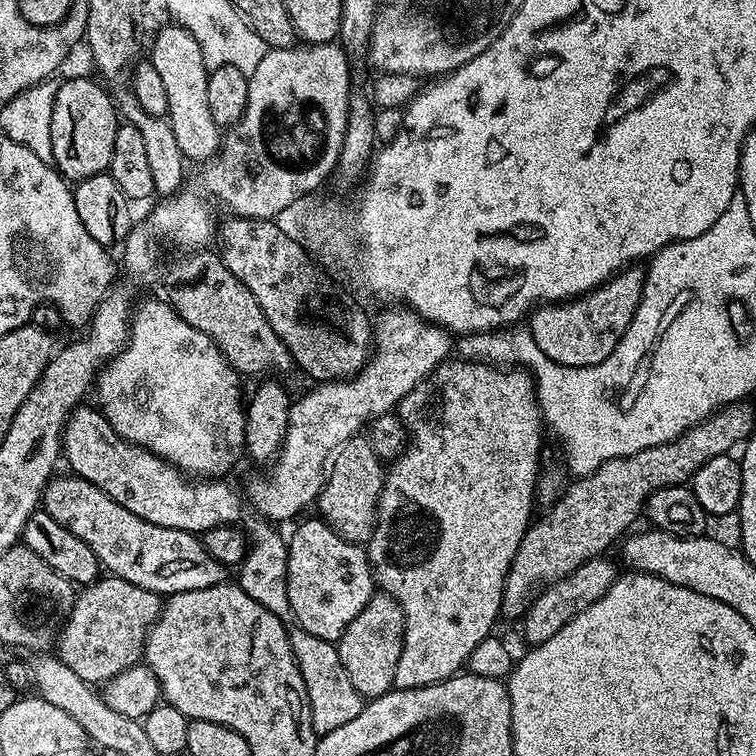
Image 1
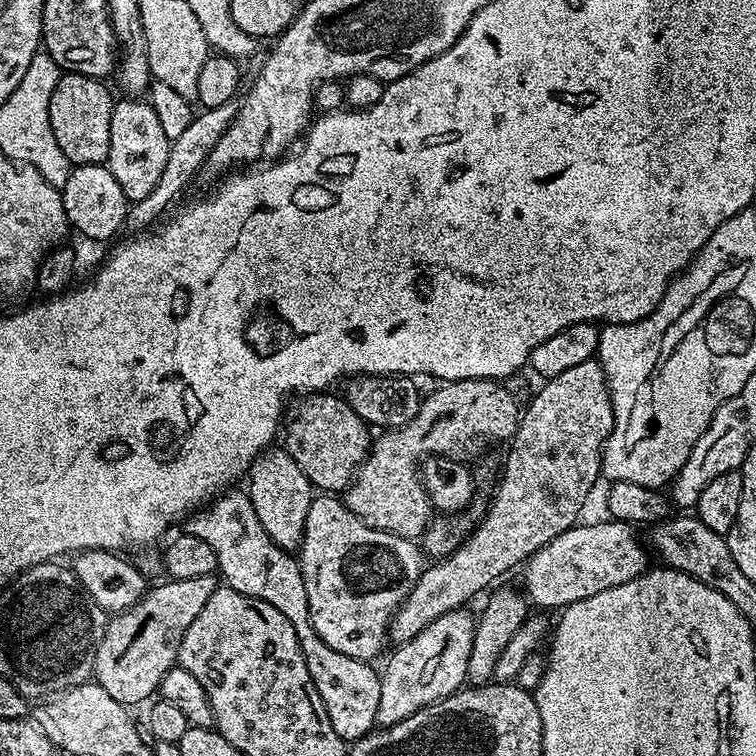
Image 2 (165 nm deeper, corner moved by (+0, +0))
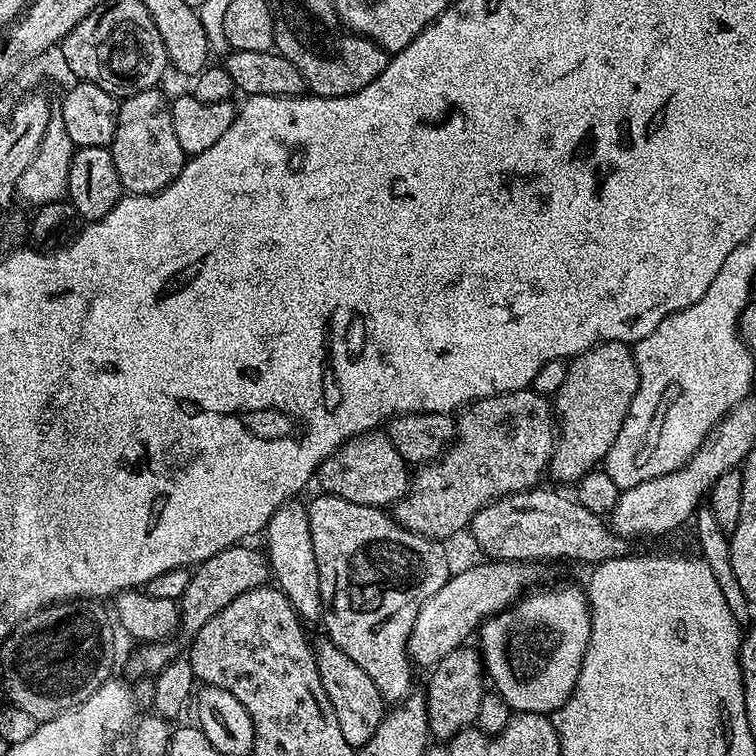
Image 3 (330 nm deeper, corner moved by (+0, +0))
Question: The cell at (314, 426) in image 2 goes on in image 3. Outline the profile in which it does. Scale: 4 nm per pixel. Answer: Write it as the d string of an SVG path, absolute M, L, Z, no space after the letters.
M373 430L347 440L343 448L327 456L319 466L319 480L327 495L346 498L346 502L358 502L358 506L387 509L407 496L410 465L398 450L394 450L387 434Z

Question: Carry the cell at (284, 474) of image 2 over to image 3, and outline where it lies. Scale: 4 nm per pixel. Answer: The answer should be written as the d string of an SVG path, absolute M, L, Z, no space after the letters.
M293 498L274 510L266 529L266 555L275 587L287 594L301 621L319 621L324 614L324 603L318 582L318 558L314 558L314 542L310 539L308 509L303 503L300 505L300 502Z

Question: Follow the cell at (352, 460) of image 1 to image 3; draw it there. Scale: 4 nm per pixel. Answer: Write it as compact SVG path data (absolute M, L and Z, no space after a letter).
M521 390L518 392L504 392L500 396L487 396L481 400L473 400L459 413L456 420L456 438L448 446L447 452L440 457L438 462L431 464L421 464L415 469L414 475L411 477L408 494L396 501L394 505L394 518L406 530L410 530L419 536L425 536L431 540L446 541L452 534L458 534L459 531L467 529L474 514L478 514L478 510L482 510L494 500L501 500L504 496L509 496L515 492L526 492L530 488L535 488L541 483L540 480L545 478L549 471L549 464L552 458L552 452L556 448L557 442L557 425L554 423L554 408L550 403L549 397L539 396L537 392L531 390Z

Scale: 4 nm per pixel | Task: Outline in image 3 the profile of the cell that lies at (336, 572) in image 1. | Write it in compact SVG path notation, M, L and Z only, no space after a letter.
M327 494L319 495L313 498L312 504L307 505L307 509L310 518L310 539L314 542L314 558L318 558L318 582L320 583L320 593L324 603L322 625L324 624L325 630L328 631L325 632L327 639L332 640L334 646L338 646L338 650L342 650L342 654L346 654L354 662L358 662L358 666L362 666L362 670L366 670L370 682L374 682L374 686L378 686L378 694L383 700L392 706L399 705L400 701L406 699L409 692L413 691L414 688L414 684L412 684L412 671L414 671L414 668L408 658L408 635L410 630L414 630L414 618L418 618L418 610L422 610L424 603L434 594L438 594L438 590L442 590L442 586L446 586L449 577L446 550L441 541L419 536L403 528L383 508L358 506L358 502L346 502L346 498L338 498Z

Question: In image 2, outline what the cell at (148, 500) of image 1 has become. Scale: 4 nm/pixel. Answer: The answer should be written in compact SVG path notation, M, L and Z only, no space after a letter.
M236 490L217 495L207 506L191 513L183 521L183 531L202 538L214 550L219 575L222 580L224 575L223 583L227 587L238 590L238 594L270 602L270 606L294 626L294 634L298 634L300 649L306 658L306 670L310 670L310 678L314 678L314 686L318 686L318 694L322 694L322 706L326 706L326 714L330 714L330 726L334 726L338 738L346 742L361 740L377 727L380 672L372 669L369 661L350 658L350 654L333 650L318 638L310 622L306 582L300 573L299 559L276 545L270 534L262 530L262 522L258 522L258 514L254 514L247 491L232 491Z

